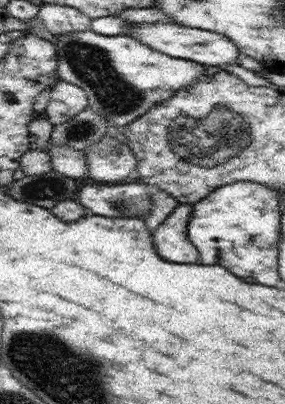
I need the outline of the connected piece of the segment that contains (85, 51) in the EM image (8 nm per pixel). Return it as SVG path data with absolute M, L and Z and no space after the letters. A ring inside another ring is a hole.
M87 29L53 37L59 81L81 87L85 93L85 105L89 105L97 115L105 117L113 127L125 127L133 123L151 107L171 99L179 89L189 87L197 79L205 77L203 65L153 51L145 43L127 35L109 37Z

